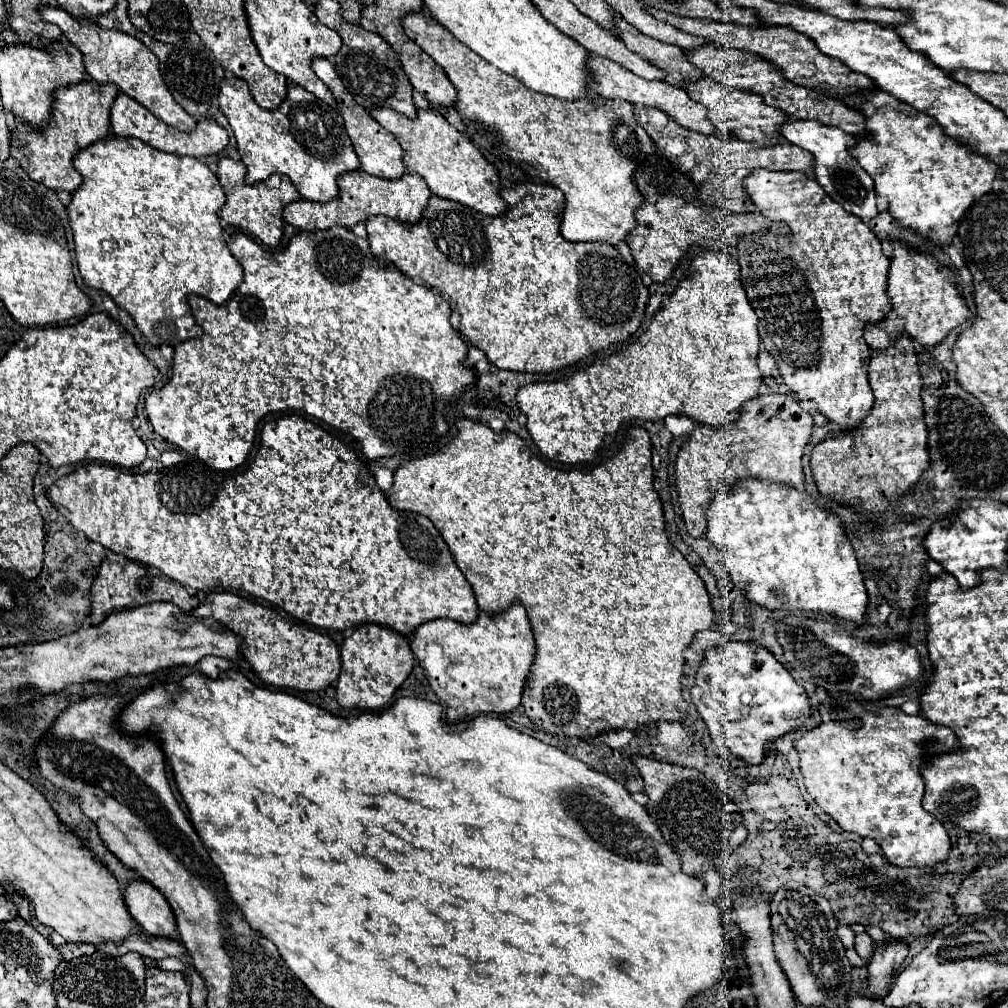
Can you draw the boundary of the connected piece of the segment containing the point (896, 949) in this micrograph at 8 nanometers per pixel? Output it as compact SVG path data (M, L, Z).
M889 940L885 946L879 946L867 966L869 976L867 976L867 990L871 998L885 998L889 994L889 988L895 980L895 974L899 966L903 964L907 956L907 944Z

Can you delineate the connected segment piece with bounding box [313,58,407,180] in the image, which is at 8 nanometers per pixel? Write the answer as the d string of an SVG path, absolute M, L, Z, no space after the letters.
M315 58L313 60L313 70L315 74L327 84L327 88L333 92L339 108L341 108L341 114L345 118L345 128L347 128L347 134L361 158L361 170L371 174L371 176L377 176L377 178L387 178L387 180L397 180L401 178L401 174L407 172L407 166L403 162L403 156L405 156L405 150L401 148L401 144L397 142L397 138L393 134L389 134L367 110L363 110L363 106L357 106L357 102L353 102L353 96L345 90L343 82L339 80L337 72L335 72L335 66L331 60L327 58Z

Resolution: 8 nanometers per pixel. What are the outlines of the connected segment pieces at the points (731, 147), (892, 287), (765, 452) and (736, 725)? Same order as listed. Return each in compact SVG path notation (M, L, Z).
M635 106L635 120L639 126L643 126L647 130L647 134L653 140L653 144L657 146L657 150L669 162L673 162L683 174L689 174L689 178L693 178L693 182L699 188L699 198L705 200L707 204L715 204L725 210L733 210L733 212L751 210L751 198L745 192L743 180L753 170L767 168L767 170L787 170L787 172L791 172L791 170L813 172L813 156L807 150L793 146L787 140L777 142L777 146L759 148L759 146L743 142L743 140L727 140L731 136L723 136L723 134L705 136L705 134L693 132L693 130L673 122L673 118L669 118L669 114L665 114L663 110L647 108L647 106Z
M895 242L891 246L893 256L887 280L887 296L891 298L893 308L885 320L875 326L869 324L869 328L865 328L865 340L871 350L883 352L895 342L895 338L905 334L913 342L921 344L923 350L931 350L953 328L961 326L971 316L971 310L967 308L965 298L961 298L955 286L955 274L949 268L941 266L931 256L923 256L909 250L905 244Z
M781 392L759 396L753 402L743 404L741 410L741 418L723 428L697 424L693 436L677 454L675 478L679 488L679 502L687 532L693 538L705 536L707 504L723 486L733 486L735 482L757 478L787 484L795 490L805 490L801 458L813 432L811 414L799 406L797 398Z
M731 640L707 650L697 670L695 686L691 688L691 700L705 720L713 742L719 748L729 748L751 766L765 762L767 744L813 718L805 688L793 680L769 650L751 642Z

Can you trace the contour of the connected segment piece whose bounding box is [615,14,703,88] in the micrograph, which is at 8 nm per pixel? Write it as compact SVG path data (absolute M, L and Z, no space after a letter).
M619 14L615 18L615 24L621 30L621 40L625 42L625 46L629 50L641 54L643 58L653 62L657 68L667 72L665 82L669 82L669 84L673 84L677 88L685 88L687 82L701 80L703 74L697 72L697 68L691 62L687 62L683 48L659 42L659 40L655 40L651 36L641 34L635 26L625 22Z

